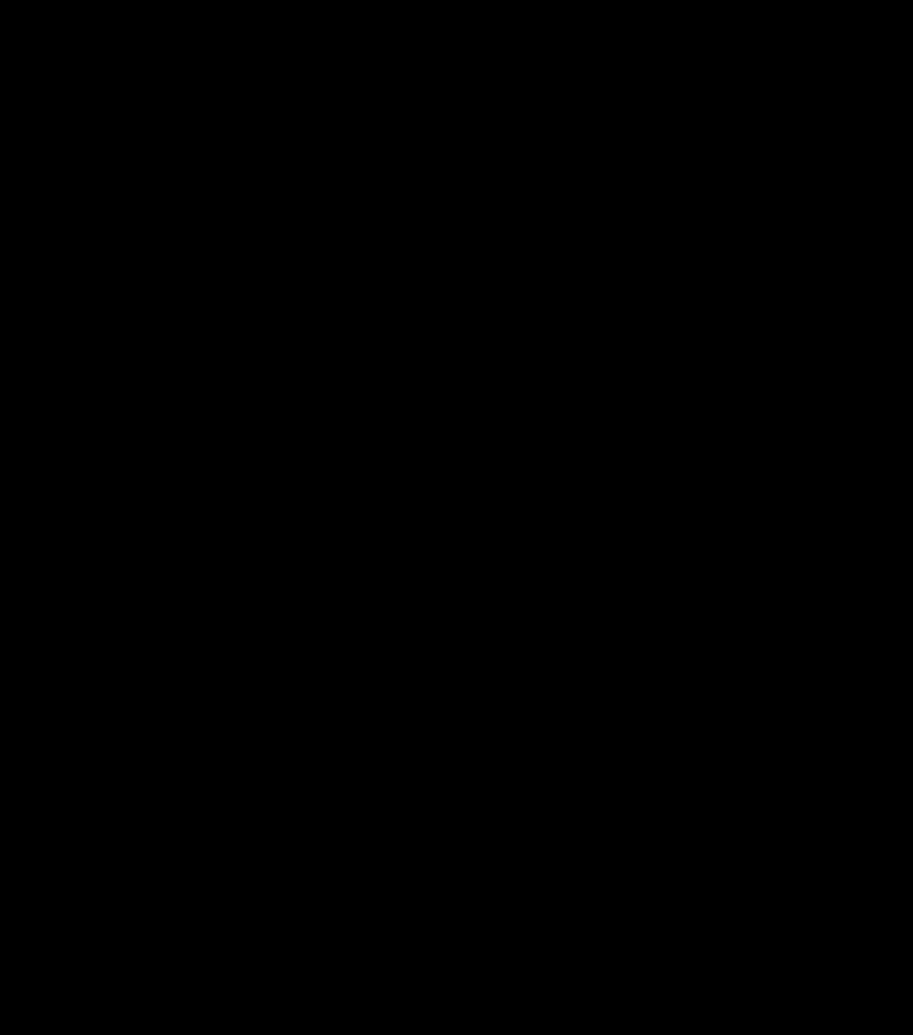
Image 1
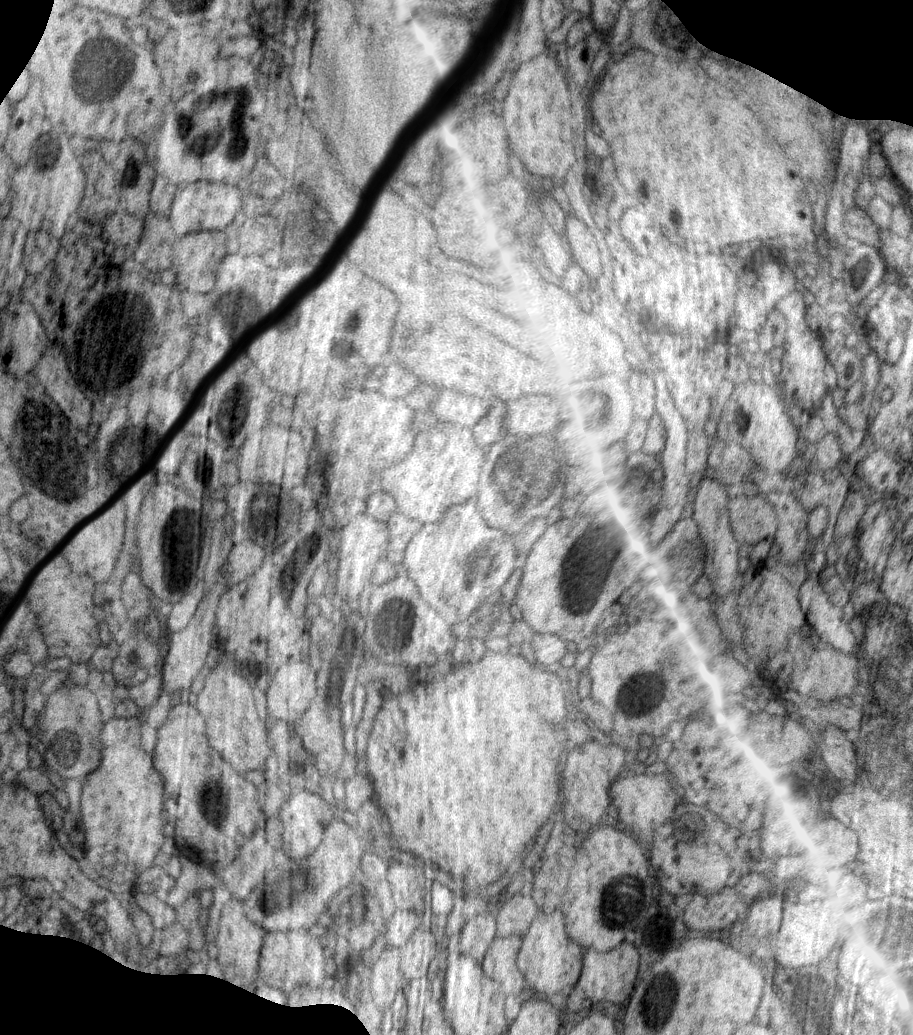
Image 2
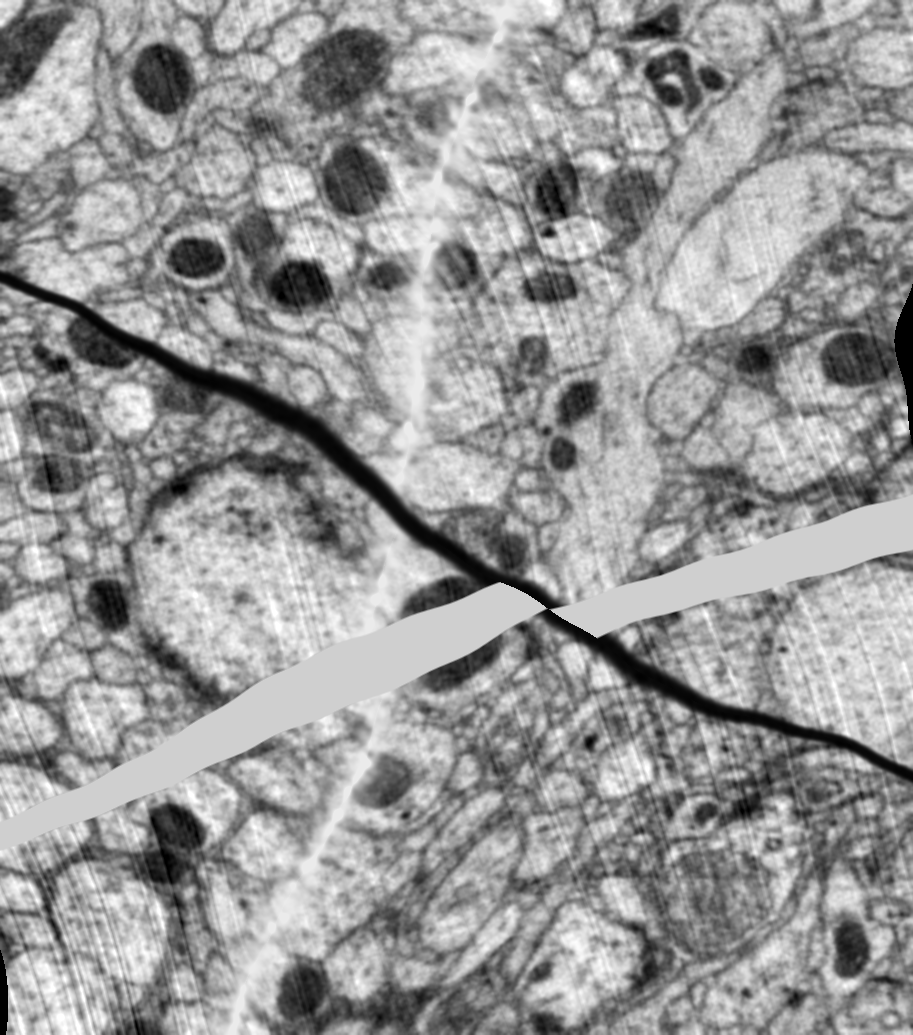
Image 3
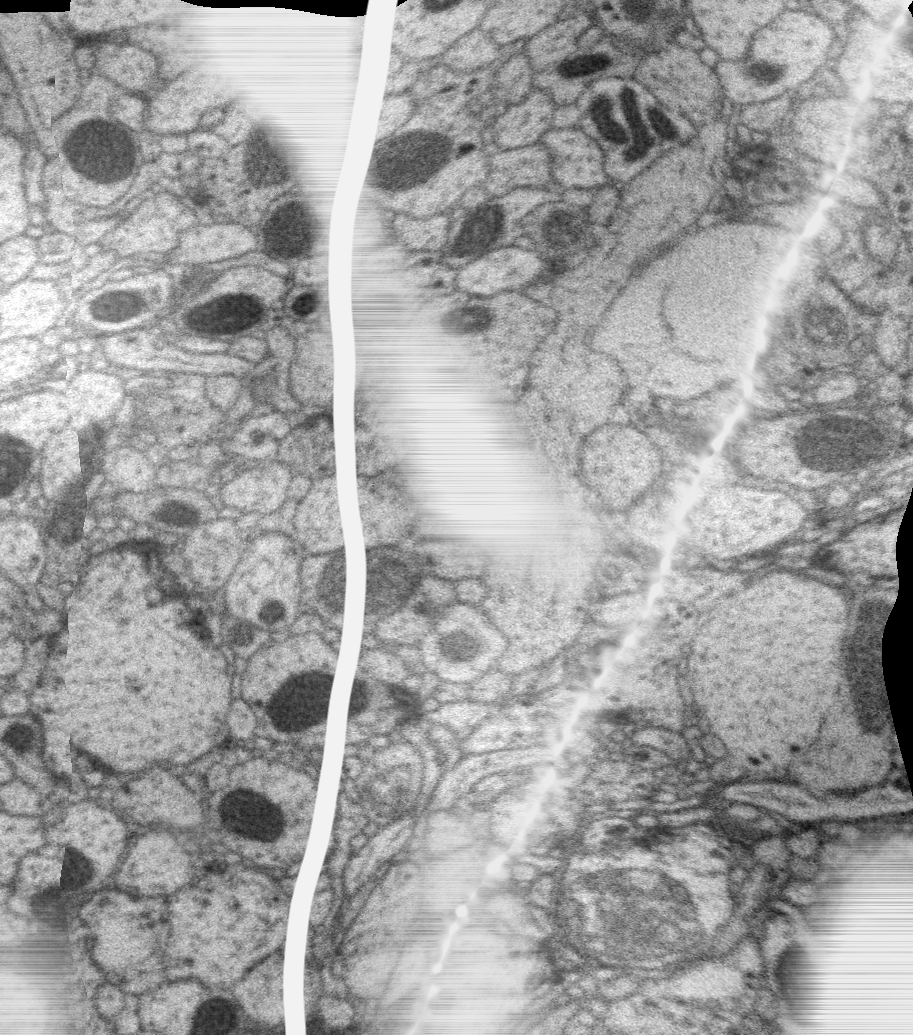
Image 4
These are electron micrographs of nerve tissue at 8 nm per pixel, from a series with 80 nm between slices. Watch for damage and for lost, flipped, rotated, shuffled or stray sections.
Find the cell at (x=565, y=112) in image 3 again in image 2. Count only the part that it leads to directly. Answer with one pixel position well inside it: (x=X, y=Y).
(x=196, y=255)

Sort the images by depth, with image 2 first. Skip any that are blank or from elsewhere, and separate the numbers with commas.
2, 4, 3

